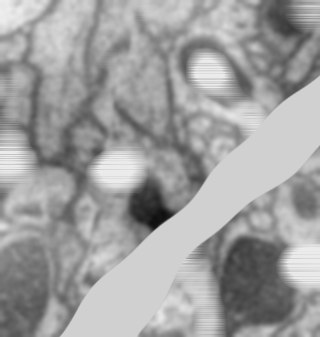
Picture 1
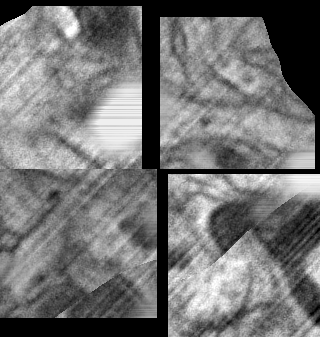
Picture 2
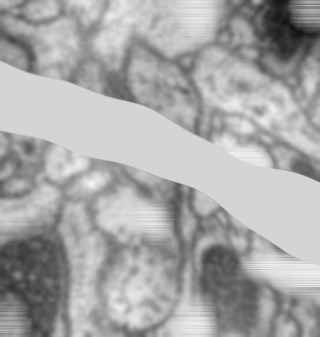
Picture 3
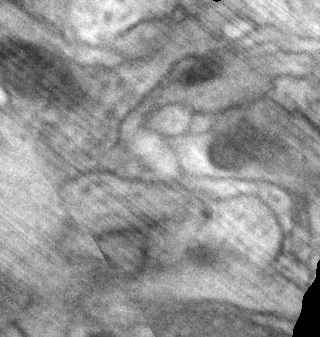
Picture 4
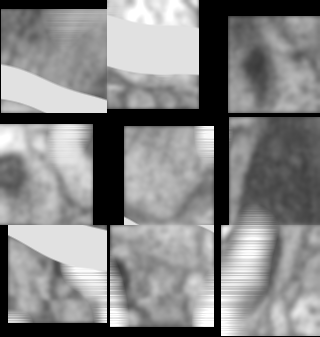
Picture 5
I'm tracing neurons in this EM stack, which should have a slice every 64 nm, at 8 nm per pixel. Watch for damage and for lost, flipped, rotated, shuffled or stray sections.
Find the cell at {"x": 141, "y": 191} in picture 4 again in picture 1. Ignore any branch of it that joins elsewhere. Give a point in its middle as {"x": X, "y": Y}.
{"x": 138, "y": 80}

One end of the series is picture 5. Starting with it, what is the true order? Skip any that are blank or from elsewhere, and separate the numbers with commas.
5, 4, 3, 2, 1

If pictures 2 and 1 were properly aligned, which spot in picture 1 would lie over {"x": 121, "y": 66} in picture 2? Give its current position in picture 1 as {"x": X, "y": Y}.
{"x": 263, "y": 57}

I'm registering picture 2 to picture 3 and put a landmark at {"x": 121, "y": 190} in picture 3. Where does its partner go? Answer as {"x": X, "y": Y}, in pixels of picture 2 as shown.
{"x": 93, "y": 214}

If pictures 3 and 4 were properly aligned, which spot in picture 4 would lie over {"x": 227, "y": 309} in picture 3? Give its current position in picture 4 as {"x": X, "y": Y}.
{"x": 264, "y": 147}

